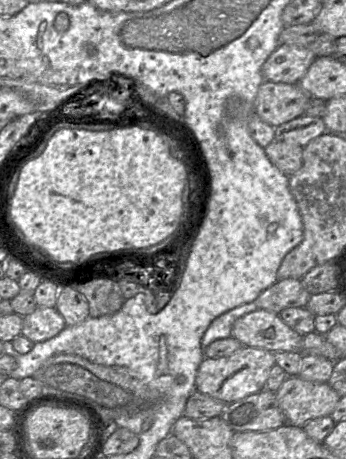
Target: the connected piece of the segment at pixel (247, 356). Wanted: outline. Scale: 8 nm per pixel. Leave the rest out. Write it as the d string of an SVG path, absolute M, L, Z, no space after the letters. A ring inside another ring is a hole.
M242 346L229 356L205 357L197 370L195 389L230 404L265 389L269 372L274 365L274 353L248 346Z

